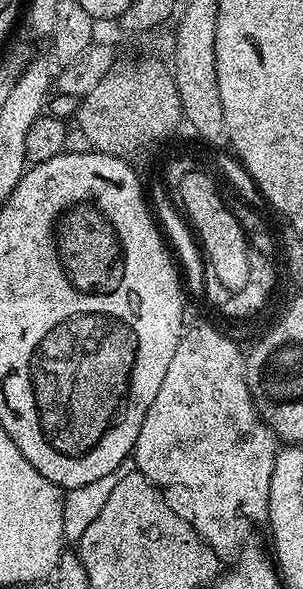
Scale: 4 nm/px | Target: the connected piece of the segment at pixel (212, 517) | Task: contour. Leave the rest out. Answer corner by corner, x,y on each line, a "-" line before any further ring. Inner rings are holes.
196,325
187,330
178,343
178,351
174,351
174,359
170,359
170,367
166,371
166,379
162,379
162,387
158,387
158,395
154,395
154,403
150,403
150,411
146,411
146,419
142,419
142,431
138,431
136,446
130,454
135,468
149,483
161,490
181,489
188,493
188,505
192,508
190,520
196,533
216,552
221,559
235,558
241,552
240,540
251,531
255,525
263,526
268,519
268,500
270,499
270,477
274,475
274,459
278,448
277,438
271,429
258,415
252,402
252,396
246,383
246,357
240,349
224,333
219,333
212,325

